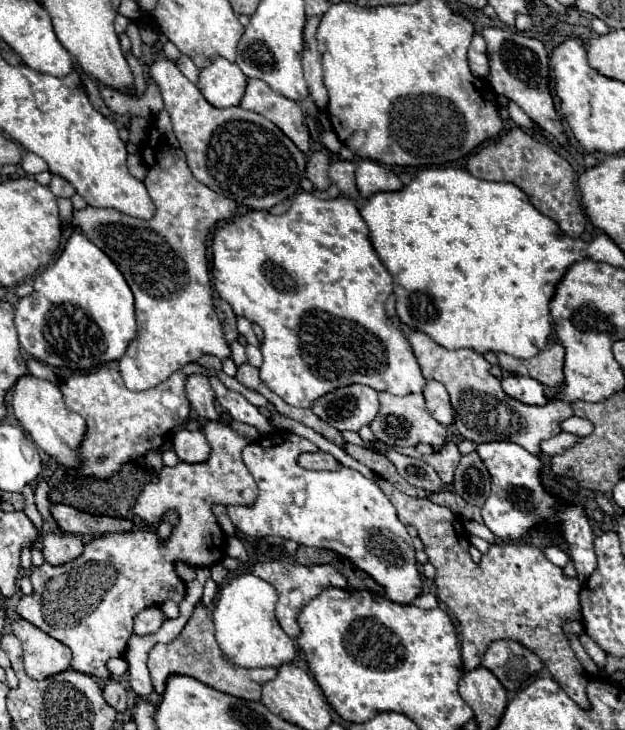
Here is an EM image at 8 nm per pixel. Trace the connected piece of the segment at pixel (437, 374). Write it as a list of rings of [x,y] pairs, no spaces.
[[[412,331],[408,335],[408,341],[412,345],[412,351],[420,363],[422,375],[426,379],[436,379],[442,381],[452,407],[454,407],[454,419],[458,433],[474,443],[484,443],[484,441],[512,441],[532,455],[542,455],[540,443],[544,439],[550,439],[558,435],[560,423],[572,417],[572,407],[564,399],[552,399],[544,405],[524,405],[512,397],[508,397],[500,381],[490,375],[490,363],[484,359],[484,355],[472,351],[472,349],[456,349],[448,351],[434,343],[426,333],[422,331]]]

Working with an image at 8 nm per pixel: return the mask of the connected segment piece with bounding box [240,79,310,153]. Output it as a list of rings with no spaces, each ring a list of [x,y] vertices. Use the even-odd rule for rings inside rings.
[[[248,79],[244,97],[240,101],[242,109],[256,111],[270,119],[276,127],[282,129],[286,137],[290,137],[296,147],[302,153],[308,153],[310,149],[310,133],[304,123],[304,115],[296,101],[286,99],[284,95],[272,91],[264,81],[260,79]]]

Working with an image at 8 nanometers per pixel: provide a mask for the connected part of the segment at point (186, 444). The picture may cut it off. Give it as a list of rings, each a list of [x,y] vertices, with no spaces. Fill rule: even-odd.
[[[182,427],[172,435],[172,445],[184,463],[202,463],[210,457],[210,445],[202,431],[188,431]]]

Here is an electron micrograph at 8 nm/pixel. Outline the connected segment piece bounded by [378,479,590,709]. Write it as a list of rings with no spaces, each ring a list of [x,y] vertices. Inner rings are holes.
[[[378,479],[378,485],[396,507],[400,521],[418,529],[428,561],[436,567],[434,583],[438,587],[438,599],[450,609],[452,615],[456,615],[462,627],[464,669],[476,669],[492,641],[514,639],[542,659],[554,679],[580,707],[590,709],[586,697],[588,677],[562,631],[562,623],[582,619],[578,599],[582,583],[578,579],[564,577],[562,569],[550,563],[542,549],[526,543],[496,543],[482,555],[482,563],[476,565],[468,555],[470,543],[466,539],[462,519],[448,507],[434,505],[428,499],[404,495],[384,479]],[[506,555],[510,559],[508,563]]]

